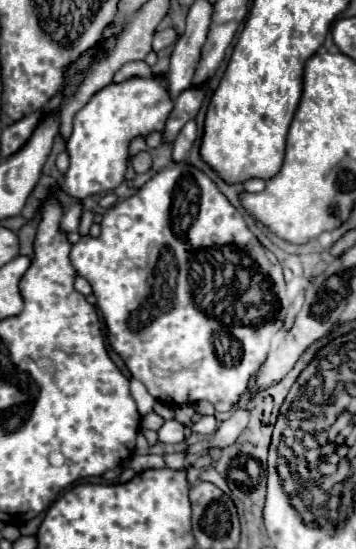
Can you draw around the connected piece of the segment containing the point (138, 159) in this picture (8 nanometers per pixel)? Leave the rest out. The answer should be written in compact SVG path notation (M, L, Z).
M139 152L139 154L131 156L131 164L133 164L137 174L147 172L151 168L151 156L149 156L149 152Z

